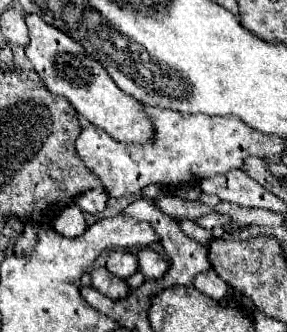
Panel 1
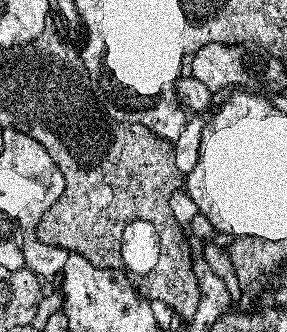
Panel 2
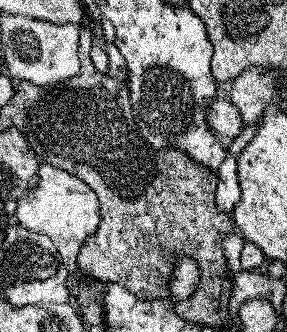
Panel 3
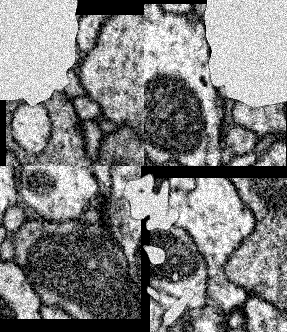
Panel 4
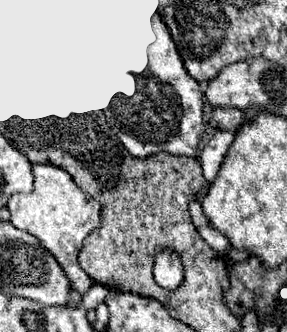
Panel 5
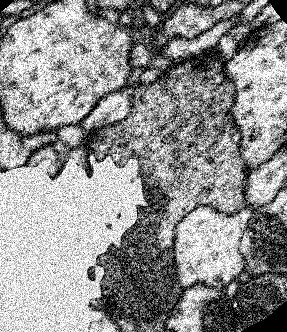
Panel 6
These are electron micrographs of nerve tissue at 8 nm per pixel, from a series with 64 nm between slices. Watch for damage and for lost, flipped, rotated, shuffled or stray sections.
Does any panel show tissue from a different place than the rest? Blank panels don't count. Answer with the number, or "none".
1

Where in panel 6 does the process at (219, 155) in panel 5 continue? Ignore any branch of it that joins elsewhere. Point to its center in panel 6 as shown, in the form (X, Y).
(110, 108)

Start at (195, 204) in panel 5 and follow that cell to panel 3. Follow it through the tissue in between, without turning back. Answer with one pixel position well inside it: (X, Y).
(233, 244)

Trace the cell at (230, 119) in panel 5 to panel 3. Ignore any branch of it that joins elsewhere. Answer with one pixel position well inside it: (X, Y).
(224, 119)

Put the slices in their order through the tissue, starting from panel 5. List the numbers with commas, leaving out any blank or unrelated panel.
5, 4, 2, 3, 6

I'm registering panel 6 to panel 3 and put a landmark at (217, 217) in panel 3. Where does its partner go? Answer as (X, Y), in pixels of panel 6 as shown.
(131, 107)

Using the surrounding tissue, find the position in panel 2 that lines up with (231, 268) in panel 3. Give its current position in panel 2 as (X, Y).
(186, 237)

